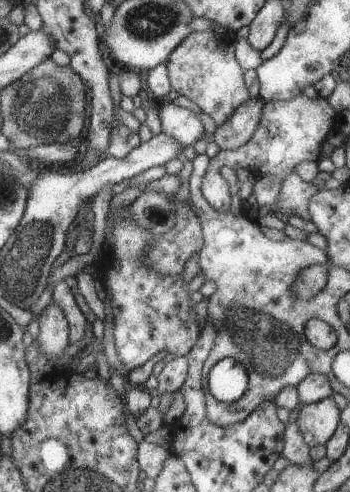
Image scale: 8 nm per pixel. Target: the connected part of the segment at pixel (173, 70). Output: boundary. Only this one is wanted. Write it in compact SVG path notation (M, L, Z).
M192 31L190 36L186 36L174 50L168 55L165 60L167 75L173 90L179 93L180 96L188 98L190 102L194 102L201 112L208 114L218 126L222 124L244 100L248 100L250 94L244 84L242 78L242 68L238 65L234 57L234 45L232 41L226 36L220 36L214 31L211 32L197 32Z

